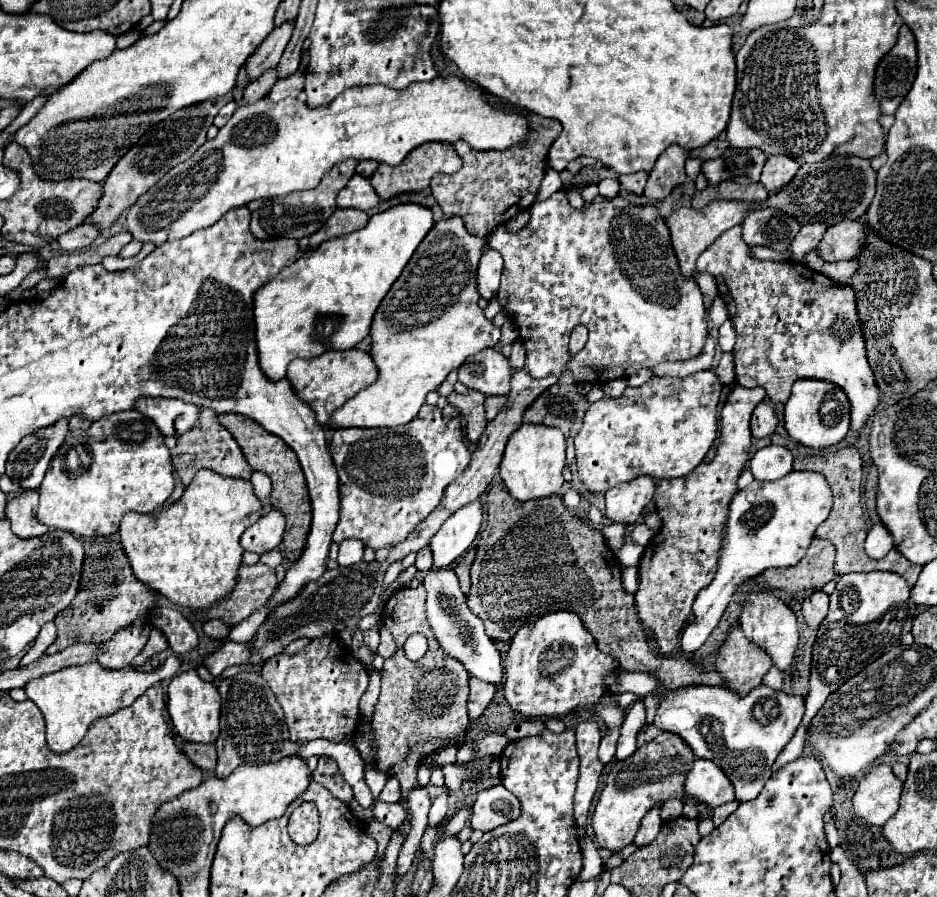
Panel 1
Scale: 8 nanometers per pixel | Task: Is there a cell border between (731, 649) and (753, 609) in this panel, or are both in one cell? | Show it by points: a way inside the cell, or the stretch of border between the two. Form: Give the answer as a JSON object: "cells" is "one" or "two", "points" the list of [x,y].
{"cells":"two","points":[[740,628],[745,637],[758,647],[758,650],[763,650],[767,653],[774,666]]}

